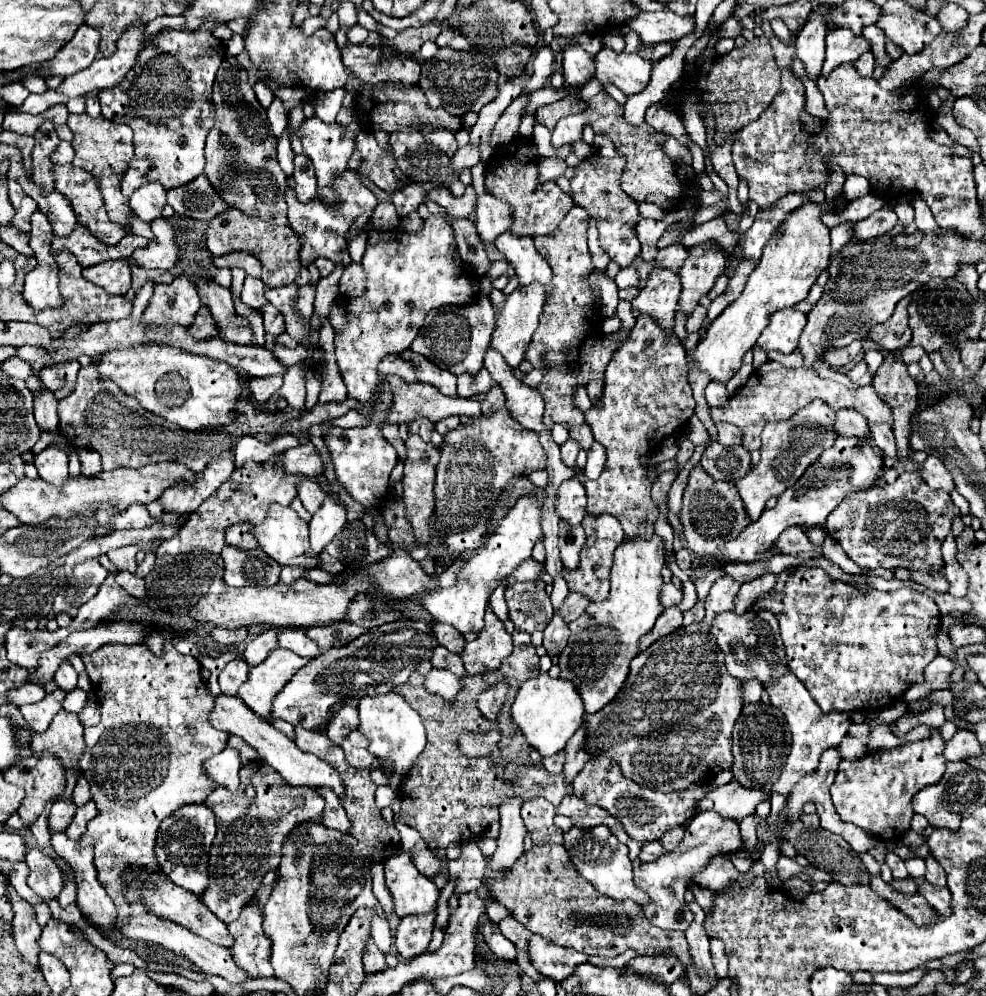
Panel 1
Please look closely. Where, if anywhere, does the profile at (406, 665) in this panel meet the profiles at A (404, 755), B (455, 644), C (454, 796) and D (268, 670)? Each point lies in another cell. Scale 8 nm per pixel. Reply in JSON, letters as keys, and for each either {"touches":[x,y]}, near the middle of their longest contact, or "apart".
{"A":{"touches":[374,694]},"B":{"touches":[433,634]},"C":{"touches":[405,681]},"D":{"touches":[283,687]}}

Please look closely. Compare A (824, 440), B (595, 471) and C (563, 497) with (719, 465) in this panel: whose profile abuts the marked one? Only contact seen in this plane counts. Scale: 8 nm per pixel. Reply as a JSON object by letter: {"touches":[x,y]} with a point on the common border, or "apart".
{"A":{"touches":[744,476]},"B":"apart","C":"apart"}

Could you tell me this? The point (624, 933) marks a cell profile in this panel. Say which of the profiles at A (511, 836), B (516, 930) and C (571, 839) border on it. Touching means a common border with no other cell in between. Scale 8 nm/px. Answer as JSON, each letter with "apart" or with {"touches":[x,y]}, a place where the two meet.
{"A":{"touches":[511,866]},"B":{"touches":[522,925]},"C":{"touches":[594,885]}}

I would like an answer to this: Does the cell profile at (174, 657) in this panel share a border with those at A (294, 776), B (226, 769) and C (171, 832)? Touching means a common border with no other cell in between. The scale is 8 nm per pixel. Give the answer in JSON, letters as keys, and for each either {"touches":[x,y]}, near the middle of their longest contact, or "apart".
{"A":{"touches":[210,722]},"B":{"touches":[206,772]},"C":{"touches":[158,830]}}

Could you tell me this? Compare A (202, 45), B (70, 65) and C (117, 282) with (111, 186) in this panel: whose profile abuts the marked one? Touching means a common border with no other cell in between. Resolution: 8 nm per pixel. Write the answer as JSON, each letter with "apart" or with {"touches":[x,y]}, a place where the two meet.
{"A":{"touches":[133,150]},"B":"apart","C":"apart"}

